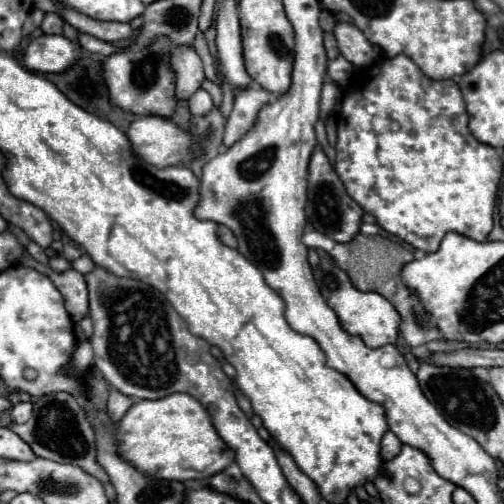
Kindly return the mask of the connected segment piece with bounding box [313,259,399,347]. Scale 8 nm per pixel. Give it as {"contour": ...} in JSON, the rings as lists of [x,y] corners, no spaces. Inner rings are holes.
{"contour":[[[321,259],[321,263],[313,269],[313,275],[327,305],[337,313],[341,327],[349,335],[359,335],[367,347],[383,347],[387,343],[395,343],[399,335],[399,313],[395,311],[395,307],[391,307],[391,303],[385,297],[373,291],[365,293],[355,289],[347,273],[339,269],[331,259]]]}

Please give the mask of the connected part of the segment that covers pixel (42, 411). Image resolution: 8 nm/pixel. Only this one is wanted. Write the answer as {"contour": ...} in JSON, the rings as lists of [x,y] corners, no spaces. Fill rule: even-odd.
{"contour":[[[51,393],[35,399],[33,403],[33,415],[25,423],[11,423],[11,431],[15,431],[33,451],[37,457],[51,459],[57,463],[69,463],[75,467],[81,467],[85,473],[93,475],[101,483],[107,483],[109,477],[103,471],[103,467],[97,463],[95,455],[95,431],[87,419],[87,411],[83,409],[83,403],[75,399],[69,393]]]}

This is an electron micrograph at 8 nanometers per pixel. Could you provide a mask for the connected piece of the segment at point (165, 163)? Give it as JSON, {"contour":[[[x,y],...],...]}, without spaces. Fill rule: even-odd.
{"contour":[[[135,117],[125,129],[131,149],[153,167],[169,167],[191,161],[193,137],[163,117]]]}

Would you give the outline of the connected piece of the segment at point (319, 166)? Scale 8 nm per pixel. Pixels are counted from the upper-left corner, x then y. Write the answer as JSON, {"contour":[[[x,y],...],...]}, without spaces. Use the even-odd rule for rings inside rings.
{"contour":[[[321,147],[315,149],[311,163],[309,163],[309,185],[307,185],[307,205],[305,205],[305,215],[307,221],[313,225],[313,229],[325,233],[337,243],[349,243],[355,239],[359,233],[359,227],[363,223],[363,209],[347,195],[339,175],[331,167],[327,155],[323,153]]]}

